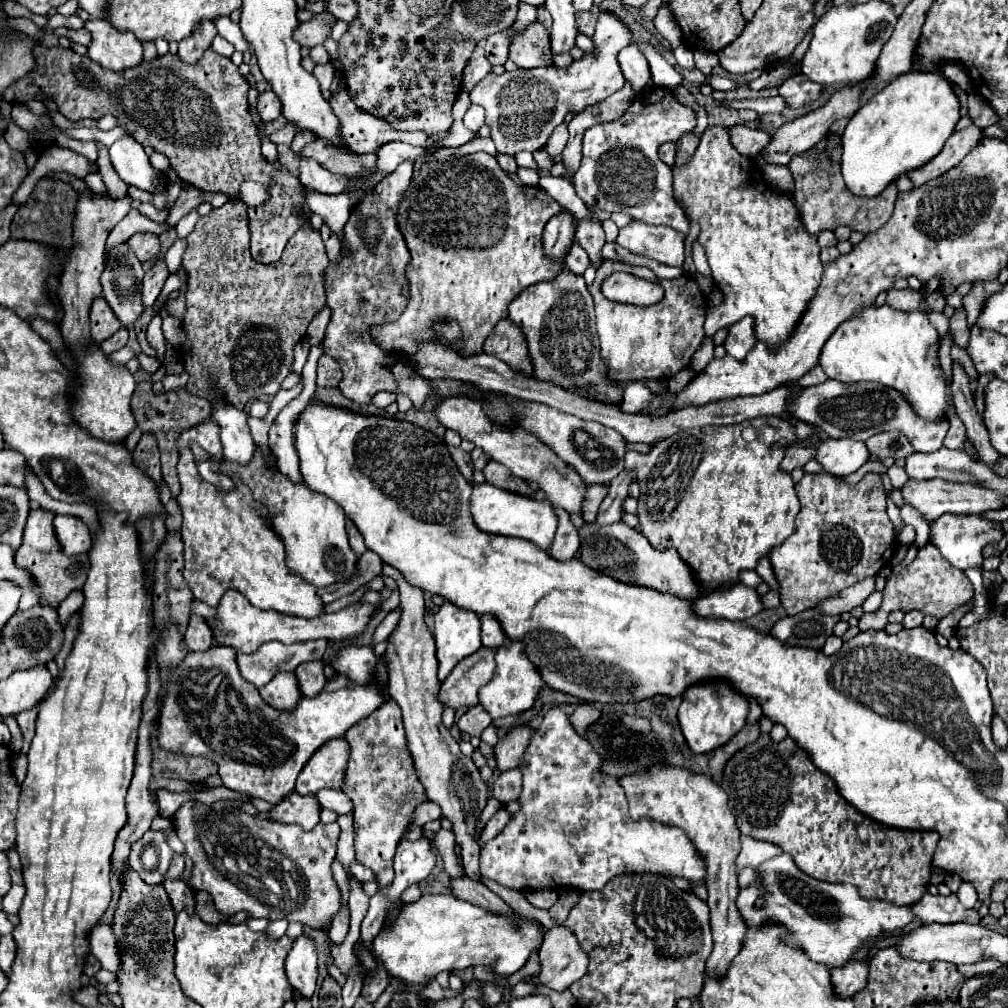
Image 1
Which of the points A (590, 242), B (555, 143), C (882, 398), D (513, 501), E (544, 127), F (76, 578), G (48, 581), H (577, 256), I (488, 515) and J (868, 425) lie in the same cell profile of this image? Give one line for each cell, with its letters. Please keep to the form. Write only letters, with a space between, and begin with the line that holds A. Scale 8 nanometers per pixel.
A
B
C J
D I
E
F G
H

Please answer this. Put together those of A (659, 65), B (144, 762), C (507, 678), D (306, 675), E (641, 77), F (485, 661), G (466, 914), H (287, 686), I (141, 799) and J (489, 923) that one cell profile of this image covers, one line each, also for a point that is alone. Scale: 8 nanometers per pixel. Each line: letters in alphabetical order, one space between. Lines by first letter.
A
B I
C
D
E
F
G J
H

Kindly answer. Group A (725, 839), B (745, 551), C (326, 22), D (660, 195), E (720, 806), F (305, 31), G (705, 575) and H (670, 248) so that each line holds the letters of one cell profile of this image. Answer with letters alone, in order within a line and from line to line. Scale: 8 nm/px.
A E
B G
C F
D
H

